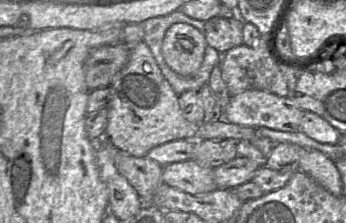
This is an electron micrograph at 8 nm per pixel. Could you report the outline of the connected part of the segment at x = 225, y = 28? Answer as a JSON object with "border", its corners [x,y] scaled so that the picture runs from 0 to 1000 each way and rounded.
{"border":[[[694,72],[671,81],[616,76],[592,99],[590,161],[604,206],[636,242],[702,197],[702,112]]]}

